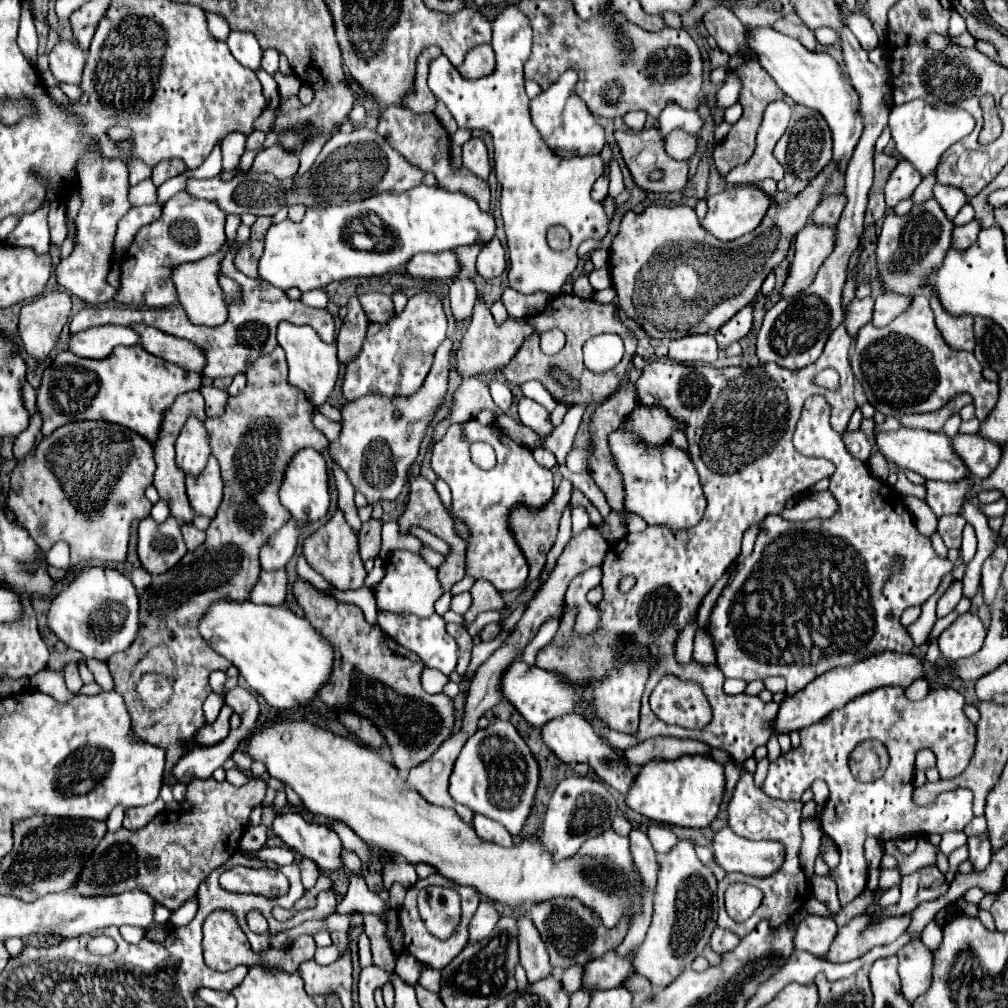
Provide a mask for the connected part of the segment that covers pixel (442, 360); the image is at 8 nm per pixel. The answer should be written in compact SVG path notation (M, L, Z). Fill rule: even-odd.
M444 340L436 350L434 364L422 388L414 396L398 400L386 400L384 396L364 396L348 402L342 408L342 432L340 438L328 446L328 454L346 472L356 492L362 492L366 496L368 504L380 500L396 500L408 482L410 468L424 438L424 430L444 400L450 358L452 342ZM394 410L400 412L400 418L394 418Z

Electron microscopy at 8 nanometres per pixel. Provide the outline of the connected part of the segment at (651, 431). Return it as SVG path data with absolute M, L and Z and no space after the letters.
M638 404L630 414L630 428L638 428L638 432L646 436L646 442L670 440L674 430L682 430L664 408L646 408L644 404Z

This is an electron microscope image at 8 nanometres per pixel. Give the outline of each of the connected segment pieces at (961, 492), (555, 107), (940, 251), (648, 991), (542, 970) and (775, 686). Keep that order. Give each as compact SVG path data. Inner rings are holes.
M926 480L926 504L938 518L944 514L958 514L970 486L972 480L966 480L966 484L942 484L936 480Z
M566 70L556 84L544 90L530 104L534 126L542 134L542 140L548 144L548 148L558 152L558 156L592 156L592 154L600 154L606 144L604 128L590 114L586 104L578 100L578 96L574 96L576 82L578 76L572 70Z
M930 198L922 204L914 204L912 212L908 216L886 216L882 224L882 232L878 236L878 248L876 248L876 266L878 266L878 280L882 280L882 286L888 292L894 292L898 296L912 298L916 290L922 290L926 278L930 272L934 272L950 248L952 240L952 228L954 224L946 220L946 214L942 212L940 204ZM896 256L904 256L904 262L896 262Z
M638 974L631 975L626 981L625 986L631 993L644 993L648 998L653 996L650 982Z
M522 916L518 920L518 928L520 928L520 964L524 966L528 980L530 982L538 982L546 976L550 976L552 966L548 962L548 952L546 946L542 944L542 938L538 936L538 930L534 928L532 920L528 916Z
M780 676L768 677L763 681L763 683L765 688L770 690L773 694L777 692L785 693L786 682L784 678Z

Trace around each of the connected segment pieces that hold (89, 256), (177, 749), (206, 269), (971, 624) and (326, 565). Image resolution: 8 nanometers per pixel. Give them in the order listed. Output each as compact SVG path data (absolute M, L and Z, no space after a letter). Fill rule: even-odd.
M90 148L90 152L82 156L82 172L78 174L78 186L82 198L82 206L76 216L78 246L74 248L70 258L62 260L62 266L56 266L56 280L66 292L78 296L92 306L98 306L112 300L116 292L106 282L106 276L112 260L116 224L132 208L128 200L128 168L124 164L118 164L118 160L98 160L98 152Z
M280 346L250 364L246 370L246 386L238 396L228 398L226 412L220 418L204 420L210 448L220 462L224 480L222 508L218 508L218 516L210 522L206 544L198 548L198 552L188 552L182 562L166 574L154 576L152 584L140 596L142 632L138 634L138 640L130 650L114 654L108 660L114 688L118 690L128 686L130 670L150 648L165 646L168 649L173 667L168 672L164 668L163 675L169 675L172 688L174 682L172 698L162 708L150 708L140 700L133 700L131 706L126 705L134 734L140 740L166 750L164 784L168 786L176 784L174 778L170 778L172 768L188 752L194 744L196 732L204 726L202 702L212 692L208 676L214 670L228 670L232 666L230 660L214 652L200 636L198 624L214 602L244 602L250 598L260 576L258 552L262 544L292 518L278 498L286 466L296 452L304 448L324 450L330 444L312 424L312 414L314 406L302 396L302 392L286 384L286 358Z
M226 240L222 244L222 248L212 254L212 256L206 256L198 262L188 262L188 264L180 264L176 270L174 270L174 284L176 284L176 290L178 290L178 300L182 304L182 308L186 310L188 318L192 324L204 324L204 326L220 326L226 322L228 318L228 300L220 288L220 282L218 282L218 274L220 274L220 262L224 260L224 256L228 254L230 250L230 240Z
M976 614L958 616L938 638L942 655L950 660L958 660L976 654L984 644L986 630Z
M340 510L328 520L328 524L318 528L314 534L310 534L302 542L302 554L304 554L306 562L318 574L322 574L322 578L330 586L334 586L338 590L356 590L356 588L364 586L366 570L364 570L362 558L358 554L358 538L356 538L356 532L346 524L344 514Z

